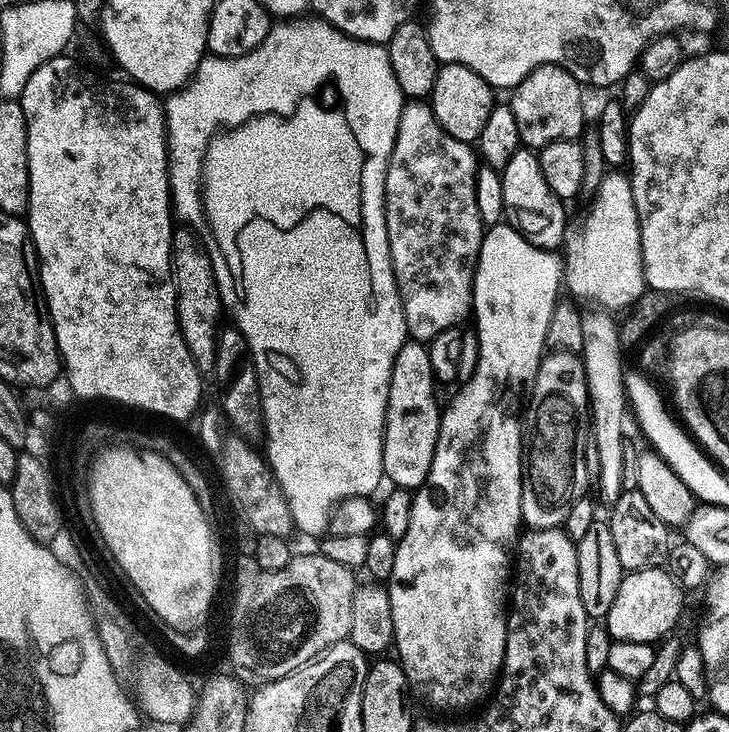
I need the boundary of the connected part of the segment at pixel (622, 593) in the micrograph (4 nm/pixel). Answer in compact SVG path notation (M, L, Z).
M643 568L637 572L630 572L625 575L618 586L618 594L614 594L614 606L610 606L606 617L606 629L613 641L633 640L643 644L656 642L659 636L664 635L676 622L680 614L680 606L684 602L685 593L682 591L672 573L659 568Z

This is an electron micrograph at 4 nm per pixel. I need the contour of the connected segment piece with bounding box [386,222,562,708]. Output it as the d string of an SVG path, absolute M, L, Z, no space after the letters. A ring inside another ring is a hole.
M507 222L491 225L491 227L485 231L484 241L480 246L480 258L476 262L476 274L472 278L471 315L474 317L474 320L476 316L474 331L476 334L476 340L480 344L480 357L476 363L476 369L474 370L472 379L463 381L463 383L459 385L460 393L458 393L457 396L449 402L449 404L446 404L446 407L443 409L440 417L440 433L438 434L438 442L436 443L436 449L434 450L434 462L430 466L430 474L427 478L425 478L424 483L421 484L419 488L415 489L412 498L412 509L410 510L410 526L406 530L404 537L402 537L396 545L396 553L394 554L394 570L392 571L392 575L389 576L386 581L388 597L390 598L390 610L392 611L392 617L394 618L394 634L392 635L392 638L394 641L394 652L397 652L395 655L398 657L401 669L405 672L405 679L410 685L411 691L413 693L416 691L426 703L433 704L436 708L468 708L471 704L478 703L488 691L488 695L493 691L494 681L501 675L504 667L504 647L506 646L506 634L509 632L508 618L506 615L506 605L510 600L510 564L508 568L508 558L510 562L510 552L508 556L508 547L510 547L511 544L513 547L513 545L517 543L518 537L522 532L522 521L520 518L520 507L522 506L522 482L524 481L524 470L522 467L522 401L525 399L526 389L529 385L531 385L532 381L535 380L538 370L540 369L540 361L546 352L545 340L547 338L547 327L550 326L551 314L555 310L558 303L560 288L562 292L562 260L561 257L559 260L556 255L557 253L555 251L547 248L537 248L536 245L529 242L525 236L521 236L520 233Z

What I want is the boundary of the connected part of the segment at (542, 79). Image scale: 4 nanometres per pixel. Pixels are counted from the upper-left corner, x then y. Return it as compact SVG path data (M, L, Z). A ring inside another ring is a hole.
M543 64L511 89L510 103L514 122L518 122L521 145L539 150L550 142L577 139L581 135L579 132L583 133L586 128L582 110L582 98L586 92L580 88L583 88L581 81L575 80L560 64Z

